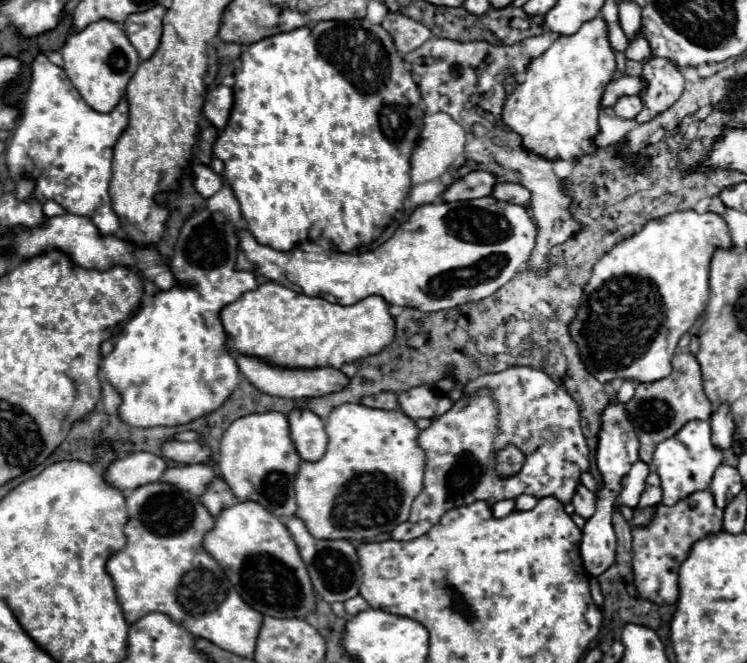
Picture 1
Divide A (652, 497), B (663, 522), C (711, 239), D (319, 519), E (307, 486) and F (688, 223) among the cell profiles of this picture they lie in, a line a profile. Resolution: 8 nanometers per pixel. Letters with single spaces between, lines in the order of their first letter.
A
B
C F
D E

